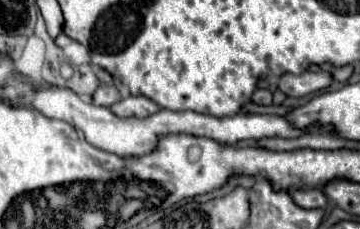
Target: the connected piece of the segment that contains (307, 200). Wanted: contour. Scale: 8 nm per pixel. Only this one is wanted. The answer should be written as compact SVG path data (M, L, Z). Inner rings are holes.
M294 189L290 195L298 207L304 207L304 209L324 209L326 207L326 195L320 189L310 189L310 191Z

